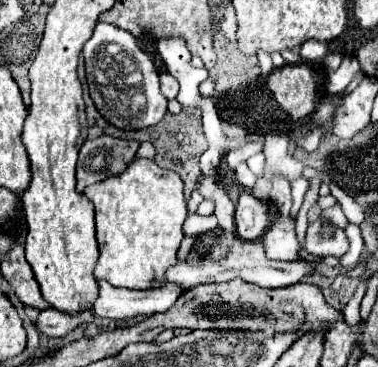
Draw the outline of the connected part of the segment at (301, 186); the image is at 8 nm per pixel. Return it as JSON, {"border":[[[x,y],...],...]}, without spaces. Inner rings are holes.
{"border":[[[299,178],[291,181],[292,188],[292,198],[293,206],[291,208],[290,216],[295,220],[300,209],[301,204],[303,203],[305,192],[309,188],[309,180],[305,178]]]}

